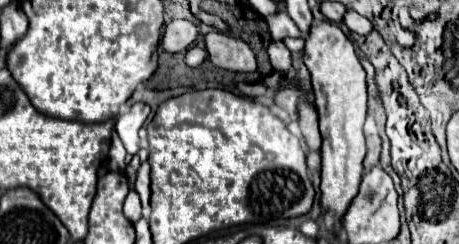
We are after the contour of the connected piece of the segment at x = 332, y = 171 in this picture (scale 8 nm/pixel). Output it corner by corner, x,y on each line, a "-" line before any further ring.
314,22
312,24
312,30
310,34
306,36
306,46
304,46
304,64
308,66
310,74
312,74
312,86
314,86
314,94
316,94
316,108
318,108
318,122
320,122
320,134
322,134
322,184
320,184
320,190
322,190
322,198
320,198
320,204
324,210
334,210
336,216
338,216
338,224
340,224
340,218
344,216
350,200
356,196
358,192
358,184
360,184
360,178
362,178
362,160
364,160
364,154
366,154
366,144
364,144
364,134
362,134
362,124
364,124
364,118
366,118
366,72
362,68
362,64
358,62
358,56
354,52
354,46
352,42
348,40
348,36
332,22

